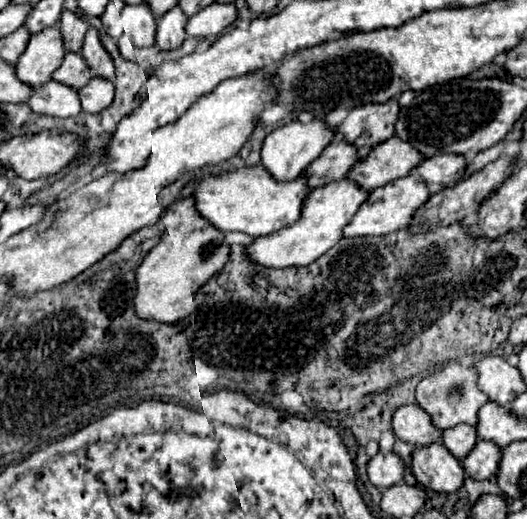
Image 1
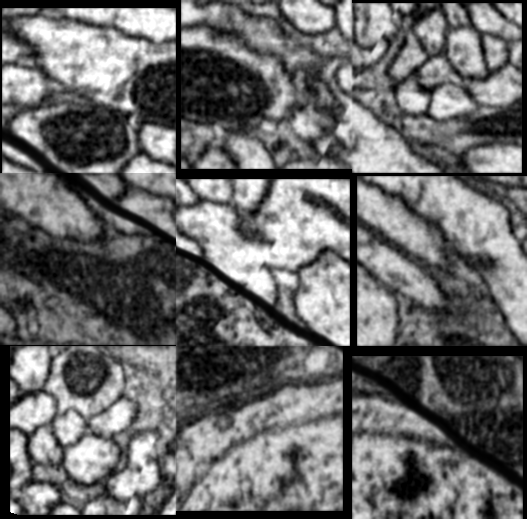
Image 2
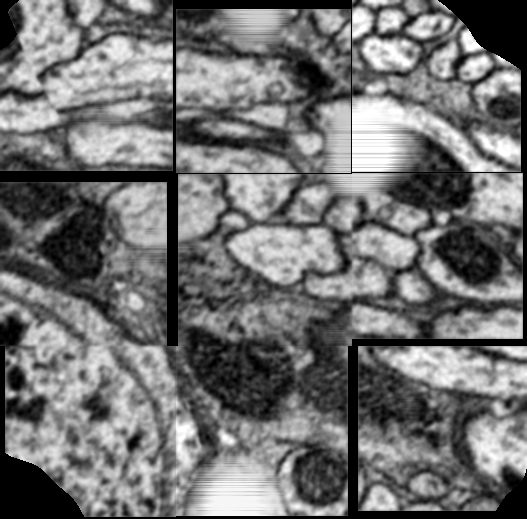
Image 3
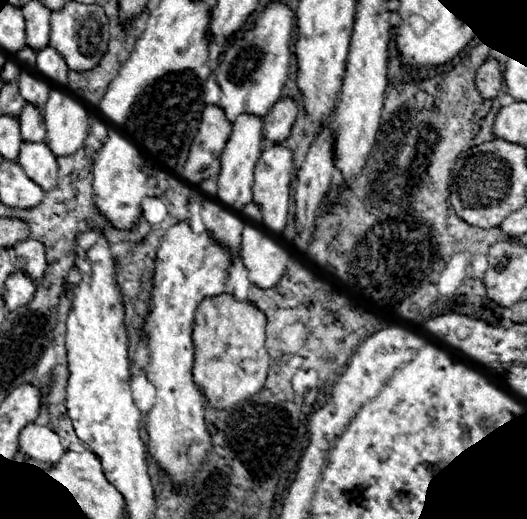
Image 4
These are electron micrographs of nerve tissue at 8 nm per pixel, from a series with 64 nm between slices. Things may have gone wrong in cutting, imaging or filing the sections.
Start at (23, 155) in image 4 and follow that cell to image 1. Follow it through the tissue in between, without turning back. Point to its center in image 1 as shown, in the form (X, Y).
(171, 31)

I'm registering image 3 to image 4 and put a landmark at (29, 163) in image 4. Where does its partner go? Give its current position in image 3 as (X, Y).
(360, 17)

